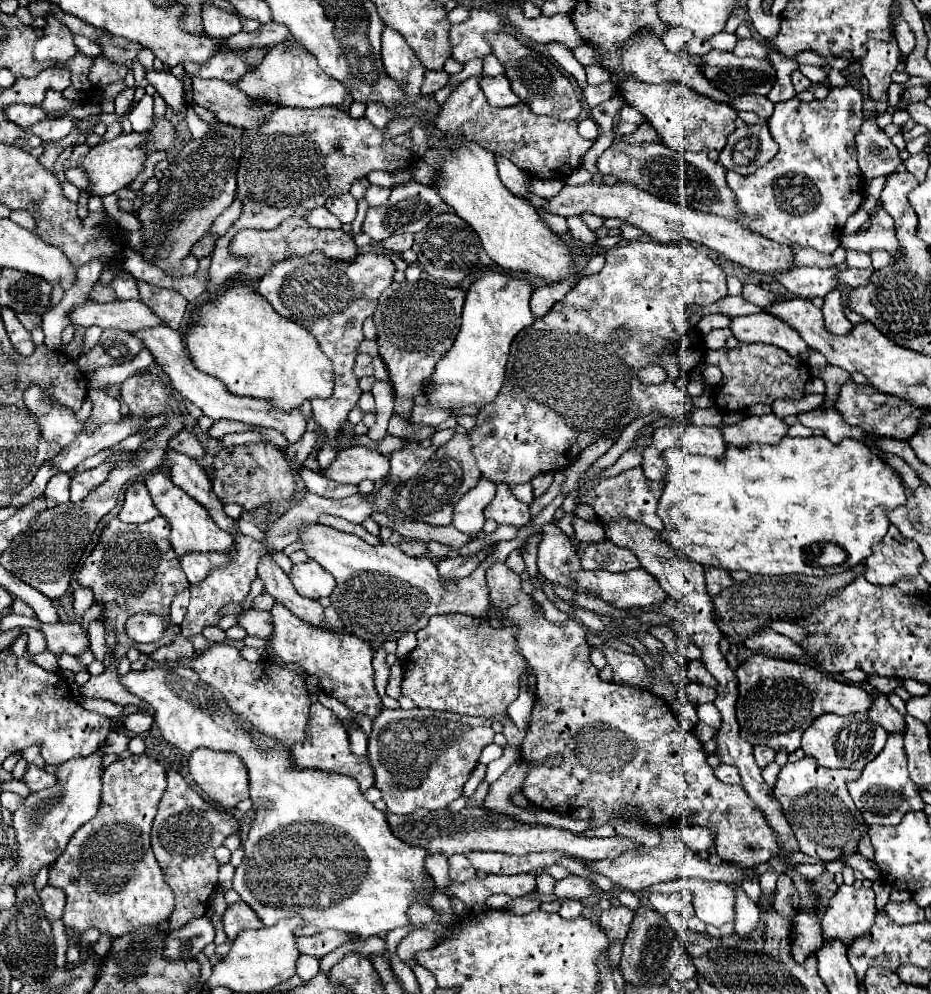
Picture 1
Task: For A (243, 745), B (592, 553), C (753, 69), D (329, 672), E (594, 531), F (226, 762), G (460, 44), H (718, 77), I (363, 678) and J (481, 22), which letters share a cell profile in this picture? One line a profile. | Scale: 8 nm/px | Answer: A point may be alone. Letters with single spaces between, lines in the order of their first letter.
A
B
C H
D I
E
F
G J

